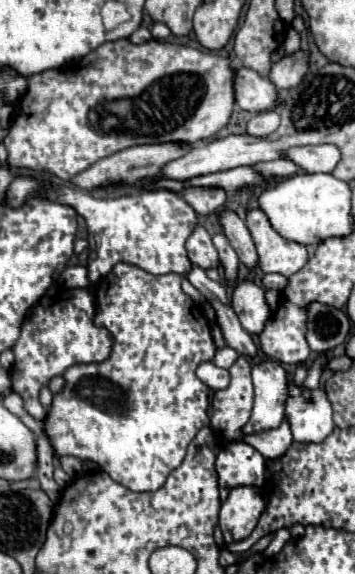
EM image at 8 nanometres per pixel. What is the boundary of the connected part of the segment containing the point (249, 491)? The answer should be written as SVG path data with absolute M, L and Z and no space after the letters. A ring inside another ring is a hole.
M232 488L220 508L220 530L224 534L224 540L230 544L248 538L256 528L264 506L266 496L260 488Z

